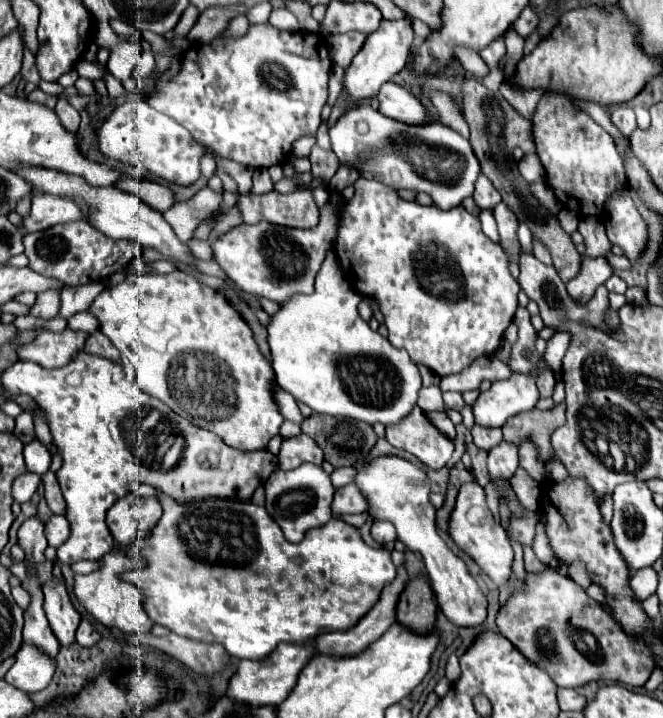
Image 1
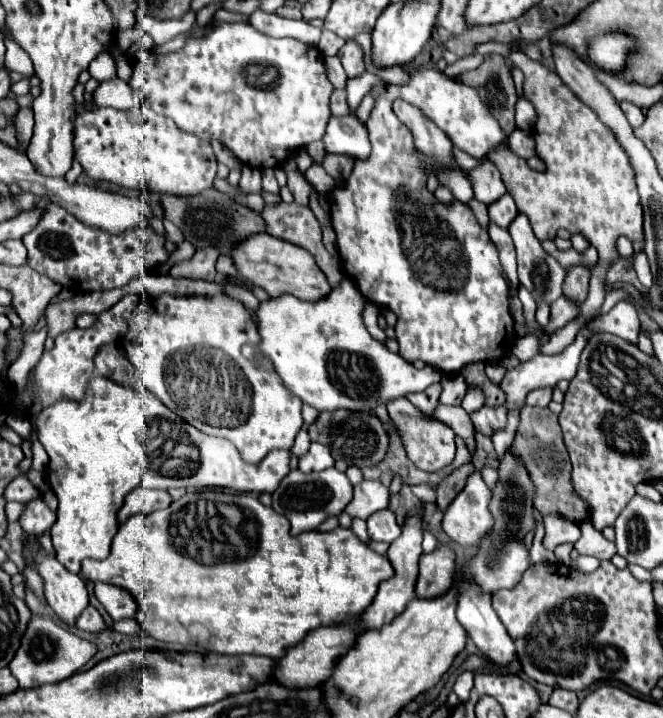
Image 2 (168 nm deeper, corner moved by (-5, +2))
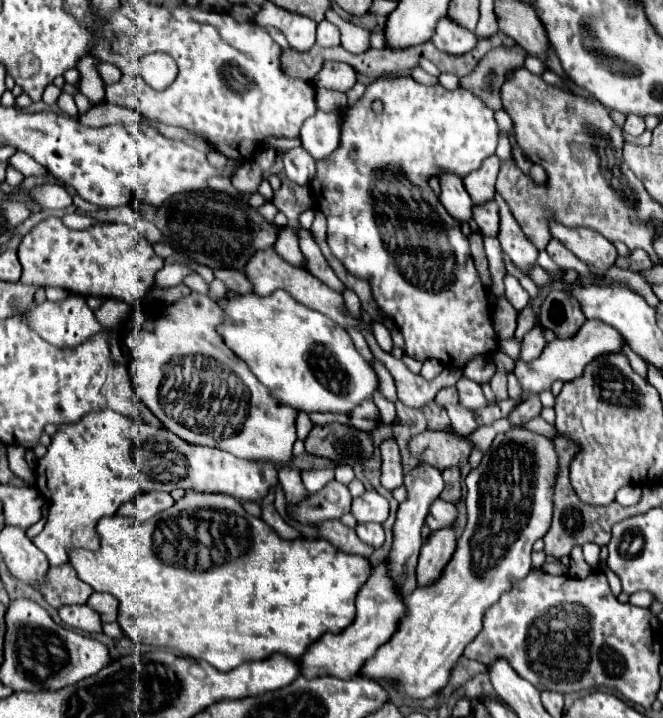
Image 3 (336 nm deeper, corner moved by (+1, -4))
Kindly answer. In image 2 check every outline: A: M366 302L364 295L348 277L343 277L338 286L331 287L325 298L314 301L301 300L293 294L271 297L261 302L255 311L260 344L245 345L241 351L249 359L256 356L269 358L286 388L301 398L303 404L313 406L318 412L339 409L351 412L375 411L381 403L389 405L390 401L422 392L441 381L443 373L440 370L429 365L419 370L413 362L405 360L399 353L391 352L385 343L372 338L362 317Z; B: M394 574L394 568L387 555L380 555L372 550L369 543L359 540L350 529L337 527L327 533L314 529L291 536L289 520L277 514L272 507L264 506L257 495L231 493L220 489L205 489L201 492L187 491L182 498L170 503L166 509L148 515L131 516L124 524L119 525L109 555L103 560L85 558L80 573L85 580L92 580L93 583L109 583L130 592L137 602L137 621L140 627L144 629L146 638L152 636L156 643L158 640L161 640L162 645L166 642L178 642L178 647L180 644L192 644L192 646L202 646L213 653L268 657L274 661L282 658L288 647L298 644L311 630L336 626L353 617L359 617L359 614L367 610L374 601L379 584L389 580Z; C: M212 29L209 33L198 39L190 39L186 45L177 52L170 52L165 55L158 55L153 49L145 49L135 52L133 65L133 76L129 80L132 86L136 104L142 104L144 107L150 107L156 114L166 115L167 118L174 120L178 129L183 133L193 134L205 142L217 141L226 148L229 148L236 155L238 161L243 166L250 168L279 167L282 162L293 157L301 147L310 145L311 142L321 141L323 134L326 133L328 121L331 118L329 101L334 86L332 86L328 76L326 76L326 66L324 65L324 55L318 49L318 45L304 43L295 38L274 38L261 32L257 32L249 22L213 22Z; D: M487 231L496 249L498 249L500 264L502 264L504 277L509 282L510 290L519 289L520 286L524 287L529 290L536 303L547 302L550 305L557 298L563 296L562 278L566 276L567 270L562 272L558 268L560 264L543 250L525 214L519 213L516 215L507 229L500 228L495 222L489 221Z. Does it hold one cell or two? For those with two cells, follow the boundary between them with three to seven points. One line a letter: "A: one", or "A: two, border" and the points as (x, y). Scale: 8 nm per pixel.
A: one
B: one
C: one
D: two, border (507, 229), (514, 245), (516, 275), (520, 285)

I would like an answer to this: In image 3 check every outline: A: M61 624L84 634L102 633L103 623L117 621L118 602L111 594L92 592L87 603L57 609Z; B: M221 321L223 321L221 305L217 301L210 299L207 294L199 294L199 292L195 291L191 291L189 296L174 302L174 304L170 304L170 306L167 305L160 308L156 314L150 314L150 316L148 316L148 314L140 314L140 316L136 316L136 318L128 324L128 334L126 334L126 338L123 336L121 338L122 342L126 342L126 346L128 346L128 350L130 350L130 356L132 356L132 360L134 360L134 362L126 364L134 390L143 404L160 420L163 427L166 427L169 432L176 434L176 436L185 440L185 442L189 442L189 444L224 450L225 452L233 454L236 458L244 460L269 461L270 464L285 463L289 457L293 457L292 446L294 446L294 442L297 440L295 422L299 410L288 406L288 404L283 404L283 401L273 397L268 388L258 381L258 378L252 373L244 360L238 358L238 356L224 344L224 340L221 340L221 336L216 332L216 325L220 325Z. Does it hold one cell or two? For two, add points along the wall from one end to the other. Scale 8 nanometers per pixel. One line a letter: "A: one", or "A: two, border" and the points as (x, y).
A: two, border (86, 603), (100, 616), (102, 623)
B: one

